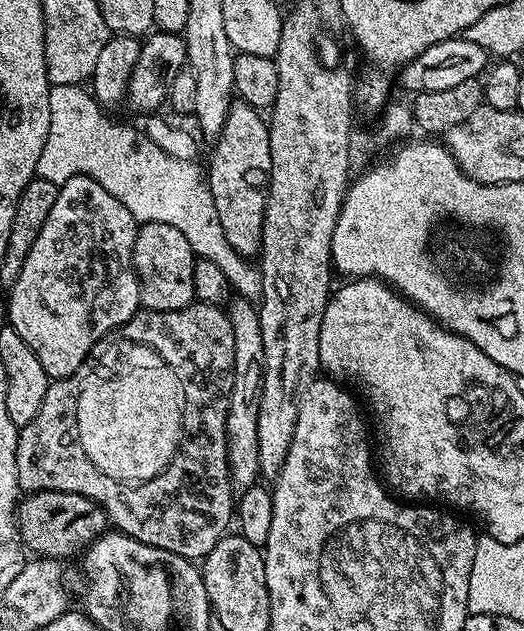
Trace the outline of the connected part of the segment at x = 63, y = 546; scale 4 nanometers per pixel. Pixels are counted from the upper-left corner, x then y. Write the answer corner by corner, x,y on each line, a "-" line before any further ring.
46,491
29,493
19,502
16,510
16,525
20,528
20,540
29,554
40,559
65,559
83,554
88,546
93,545
103,533
109,532
110,520
103,507
84,493
63,493
62,491

